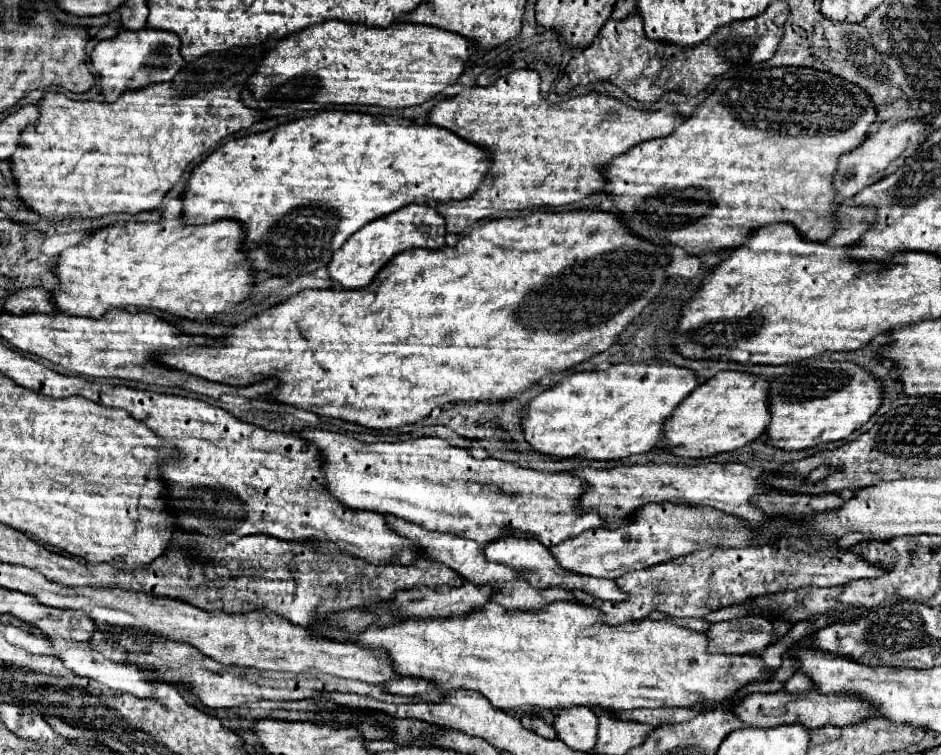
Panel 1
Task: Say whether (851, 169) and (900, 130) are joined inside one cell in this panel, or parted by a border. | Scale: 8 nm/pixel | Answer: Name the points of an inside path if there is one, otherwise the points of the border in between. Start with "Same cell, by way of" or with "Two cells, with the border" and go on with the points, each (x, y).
Same cell, by way of (849, 165), (887, 151)

